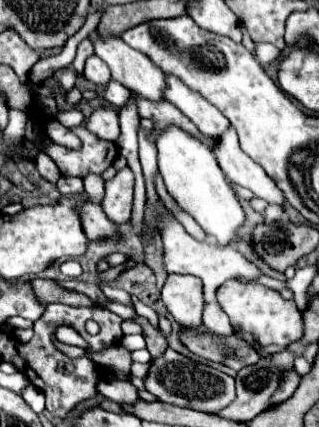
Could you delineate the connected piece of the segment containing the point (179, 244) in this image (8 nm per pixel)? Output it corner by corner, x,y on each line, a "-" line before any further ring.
139,128
139,158
141,158
141,166
143,166
143,174
145,174
145,184
147,184
147,204
153,210
159,226
161,226
161,236
163,236
163,248
165,248
165,268
169,274
193,274
199,276
203,280
203,294
205,294
205,308
203,308
203,324
209,328
209,332
213,334
231,334
231,322
229,318
221,312
221,306
217,306
217,298
215,292
217,288
235,276
245,276
245,278
255,278
259,276
259,268
251,262
247,262
237,250
233,250
231,246
215,246
209,242
199,242
193,236
189,236
185,232
185,228
171,216
171,212
165,208
163,202
159,202
159,196
155,192
155,184
153,184
153,176
157,172
157,154
155,154
155,144
147,138
147,134
143,134
143,128

